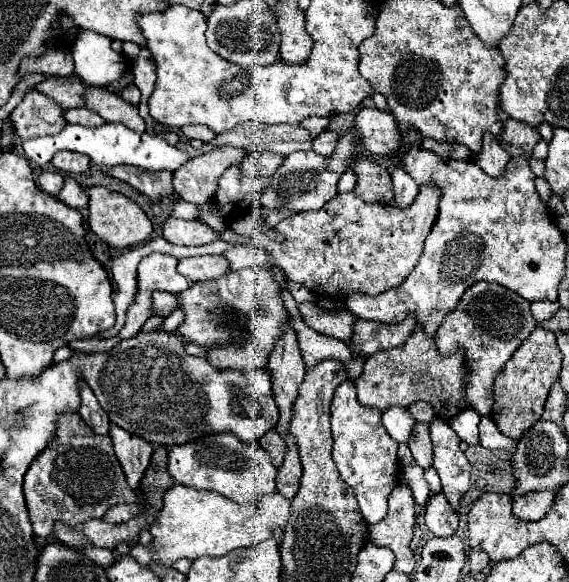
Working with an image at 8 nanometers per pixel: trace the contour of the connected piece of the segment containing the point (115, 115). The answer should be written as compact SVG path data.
M88 87L86 91L86 107L102 115L108 123L122 123L134 131L144 131L144 119L138 113L138 105L126 103L120 95L112 95L106 89Z

